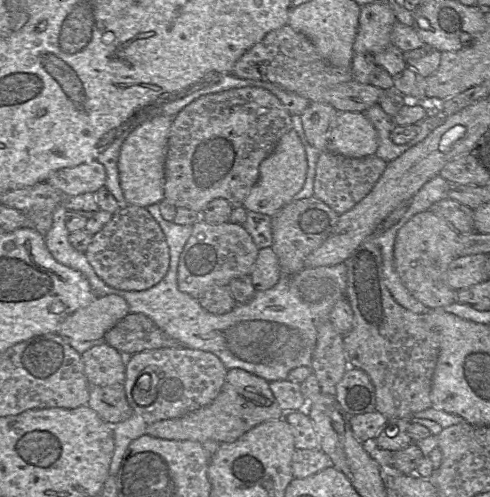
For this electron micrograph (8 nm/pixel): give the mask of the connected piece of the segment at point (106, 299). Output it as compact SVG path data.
M119 295L95 297L89 305L69 314L61 322L58 334L81 342L103 339L128 313L128 304Z

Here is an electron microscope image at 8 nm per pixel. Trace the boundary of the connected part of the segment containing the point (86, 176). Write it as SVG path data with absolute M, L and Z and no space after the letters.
M97 160L53 171L45 181L66 197L95 193L106 182L106 170Z

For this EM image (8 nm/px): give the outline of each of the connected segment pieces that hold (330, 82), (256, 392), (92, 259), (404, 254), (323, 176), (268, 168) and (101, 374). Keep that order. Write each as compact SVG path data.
M288 24L269 32L248 49L234 64L232 75L242 79L270 82L310 102L323 102L325 91L353 79L351 66L330 65L306 35Z
M234 368L228 369L221 391L210 404L179 418L154 422L147 426L145 434L165 440L229 443L253 427L284 418L285 414L267 380L244 369Z
M130 205L119 209L103 228L93 235L84 252L95 273L108 286L123 291L143 291L159 283L169 268L169 247L165 235L146 207Z
M426 210L412 216L398 231L394 266L410 294L427 309L442 309L456 302L456 292L446 281L450 263L461 255L460 234L444 219Z
M322 150L316 164L313 196L327 204L338 215L344 214L370 193L384 172L386 164L376 155L349 158Z
M293 129L285 133L277 143L273 152L262 161L259 178L243 202L247 211L258 212L272 217L282 207L291 202L302 189L308 164L304 145Z
M106 343L81 354L84 374L90 386L124 384L126 357Z

